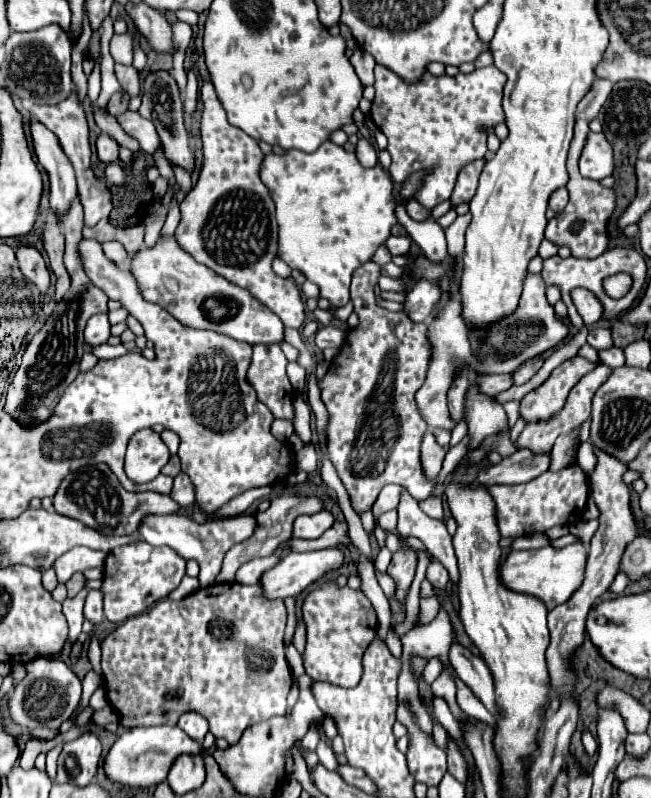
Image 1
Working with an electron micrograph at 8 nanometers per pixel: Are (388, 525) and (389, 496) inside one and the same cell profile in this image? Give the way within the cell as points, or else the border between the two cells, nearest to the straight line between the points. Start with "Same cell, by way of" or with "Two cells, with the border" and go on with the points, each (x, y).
Two cells, with the border (376, 519), (386, 511), (397, 510)

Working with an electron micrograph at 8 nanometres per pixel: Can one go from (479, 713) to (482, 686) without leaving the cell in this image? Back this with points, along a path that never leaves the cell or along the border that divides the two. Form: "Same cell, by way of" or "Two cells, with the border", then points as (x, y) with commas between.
Two cells, with the border (456, 675), (474, 692), (474, 695), (484, 704), (484, 707), (497, 718)

